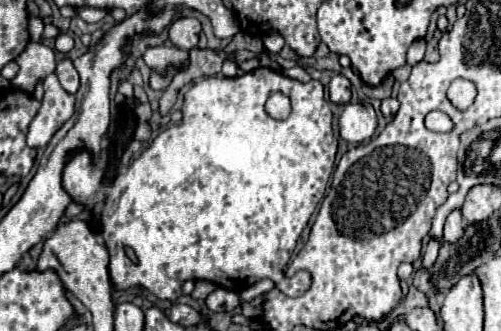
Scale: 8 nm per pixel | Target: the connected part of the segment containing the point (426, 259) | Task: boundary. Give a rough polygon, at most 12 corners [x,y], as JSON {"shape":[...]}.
{"shape":[[430,237],[426,253],[422,257],[422,267],[430,269],[438,257],[440,243]]}

